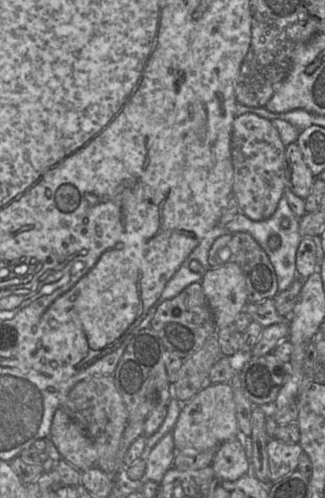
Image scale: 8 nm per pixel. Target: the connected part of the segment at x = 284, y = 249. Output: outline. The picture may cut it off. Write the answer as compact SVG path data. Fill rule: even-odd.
M283 196L278 203L275 213L270 218L254 221L248 218L242 211L239 211L236 217L227 224L227 229L230 232L249 233L265 251L276 272L279 292L286 290L298 277L295 258L302 239L299 233L299 219L300 218L297 218L293 213L286 198ZM282 218L288 219L288 227L281 225Z

